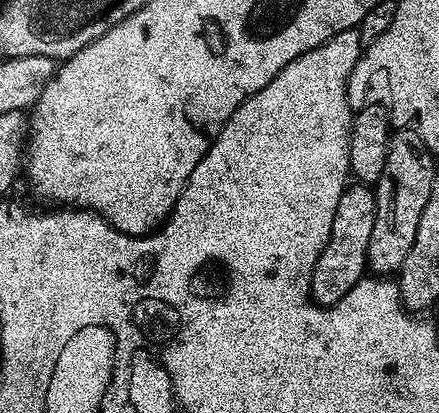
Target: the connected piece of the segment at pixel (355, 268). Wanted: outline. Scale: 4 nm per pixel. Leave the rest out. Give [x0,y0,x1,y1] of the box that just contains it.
[311,182,377,306]

